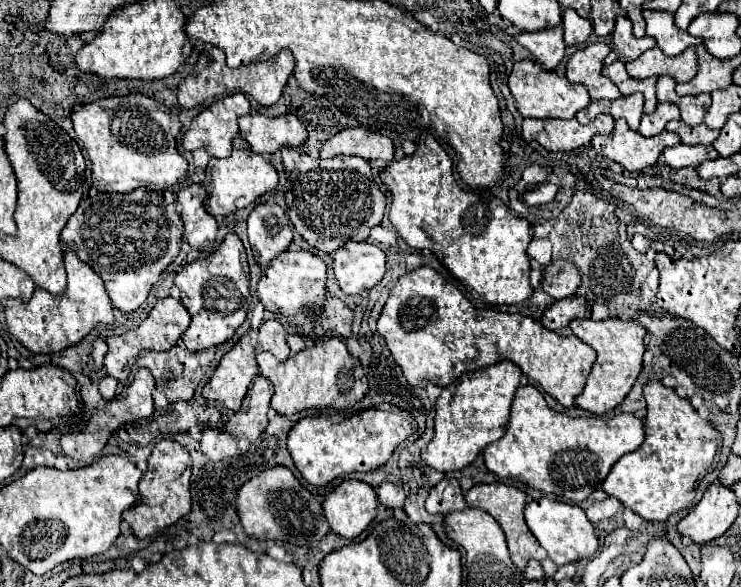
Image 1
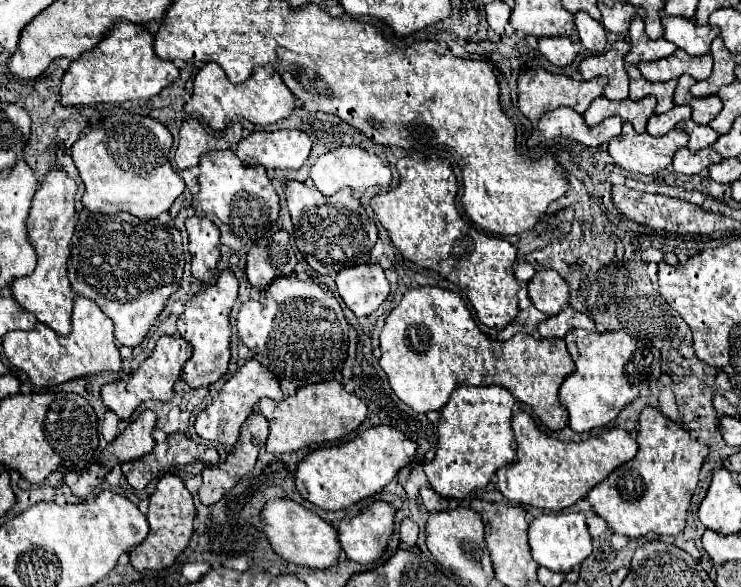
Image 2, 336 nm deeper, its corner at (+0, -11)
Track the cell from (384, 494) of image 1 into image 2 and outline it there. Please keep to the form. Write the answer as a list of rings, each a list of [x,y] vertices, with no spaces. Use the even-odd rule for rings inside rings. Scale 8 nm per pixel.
[[[410,518],[402,520],[402,524],[400,524],[400,540],[404,544],[408,544],[408,546],[416,546],[416,538],[418,538],[418,526]]]

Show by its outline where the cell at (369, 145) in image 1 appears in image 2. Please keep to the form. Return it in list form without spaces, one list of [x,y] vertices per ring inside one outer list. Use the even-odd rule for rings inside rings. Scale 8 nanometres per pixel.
[[[340,146],[334,152],[322,154],[314,162],[314,166],[310,168],[310,178],[314,180],[316,188],[324,196],[332,196],[344,186],[348,186],[352,190],[366,190],[370,186],[390,186],[392,172],[390,172],[388,166],[382,164],[382,160],[376,154],[370,154],[370,152],[366,152],[364,148],[358,148],[358,146]]]

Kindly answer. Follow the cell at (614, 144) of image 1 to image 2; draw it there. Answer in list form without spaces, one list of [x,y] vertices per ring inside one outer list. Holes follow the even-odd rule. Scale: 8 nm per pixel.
[[[624,122],[622,134],[610,140],[610,152],[618,166],[630,172],[656,172],[672,164],[674,154],[680,148],[686,148],[688,134],[684,130],[670,130],[660,138],[652,138],[650,134],[636,134],[632,124]]]

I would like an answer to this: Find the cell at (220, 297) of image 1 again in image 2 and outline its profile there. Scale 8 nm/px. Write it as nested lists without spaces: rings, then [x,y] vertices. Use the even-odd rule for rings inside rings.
[[[224,270],[218,278],[218,282],[210,288],[206,288],[204,292],[196,294],[188,304],[184,314],[178,318],[178,332],[184,340],[188,340],[188,344],[192,344],[192,358],[186,362],[184,370],[182,370],[182,380],[190,386],[190,388],[202,388],[202,386],[210,386],[216,380],[220,380],[228,368],[228,360],[230,360],[230,322],[228,322],[228,314],[234,306],[234,300],[238,296],[238,278],[234,276],[234,272]]]

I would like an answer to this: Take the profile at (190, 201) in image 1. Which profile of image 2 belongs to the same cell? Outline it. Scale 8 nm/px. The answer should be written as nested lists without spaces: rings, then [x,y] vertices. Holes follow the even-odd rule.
[[[188,218],[188,250],[192,256],[192,276],[210,282],[220,260],[220,232],[208,218]]]

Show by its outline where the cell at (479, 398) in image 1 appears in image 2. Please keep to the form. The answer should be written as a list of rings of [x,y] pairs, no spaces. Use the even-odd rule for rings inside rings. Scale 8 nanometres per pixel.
[[[460,386],[452,392],[440,412],[436,456],[424,466],[436,494],[464,500],[476,488],[484,488],[498,468],[514,460],[516,440],[510,428],[514,402],[514,396],[502,386]]]

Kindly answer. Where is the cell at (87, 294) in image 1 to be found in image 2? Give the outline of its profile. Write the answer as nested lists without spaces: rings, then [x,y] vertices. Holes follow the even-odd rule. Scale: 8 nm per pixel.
[[[78,296],[74,300],[72,334],[68,338],[56,336],[56,332],[44,324],[36,324],[30,332],[8,332],[2,338],[2,348],[8,362],[28,374],[30,382],[38,388],[58,386],[68,380],[84,378],[100,372],[120,372],[122,358],[114,344],[114,324],[108,320],[92,300]]]

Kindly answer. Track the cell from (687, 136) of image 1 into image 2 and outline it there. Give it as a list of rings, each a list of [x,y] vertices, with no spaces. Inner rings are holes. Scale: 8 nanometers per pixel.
[[[682,120],[678,124],[680,130],[684,130],[688,136],[690,136],[690,142],[688,142],[688,150],[692,152],[698,152],[702,148],[708,148],[716,142],[718,134],[710,128],[710,126],[702,126],[702,124],[696,124],[694,120]]]

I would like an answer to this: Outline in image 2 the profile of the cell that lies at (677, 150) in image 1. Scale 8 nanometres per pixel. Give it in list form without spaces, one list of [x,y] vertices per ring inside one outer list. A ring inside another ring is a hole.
[[[684,148],[674,154],[672,166],[676,172],[692,176],[692,174],[700,174],[704,168],[708,168],[710,164],[716,164],[720,160],[722,160],[720,154],[716,154],[712,148],[704,148],[700,152],[690,152],[688,148]]]

